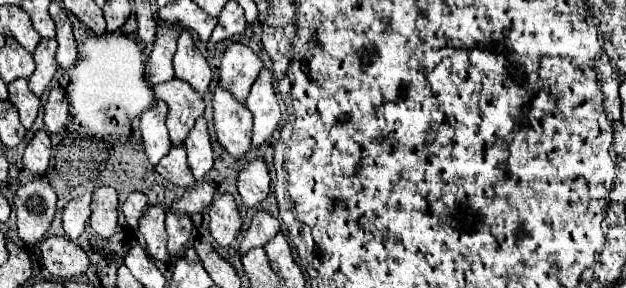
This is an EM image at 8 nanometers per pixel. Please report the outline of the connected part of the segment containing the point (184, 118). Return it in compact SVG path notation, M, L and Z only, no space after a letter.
M179 78L153 86L153 94L169 106L167 128L169 128L171 146L183 144L189 130L193 128L195 120L205 110L203 98L187 82L179 80Z

